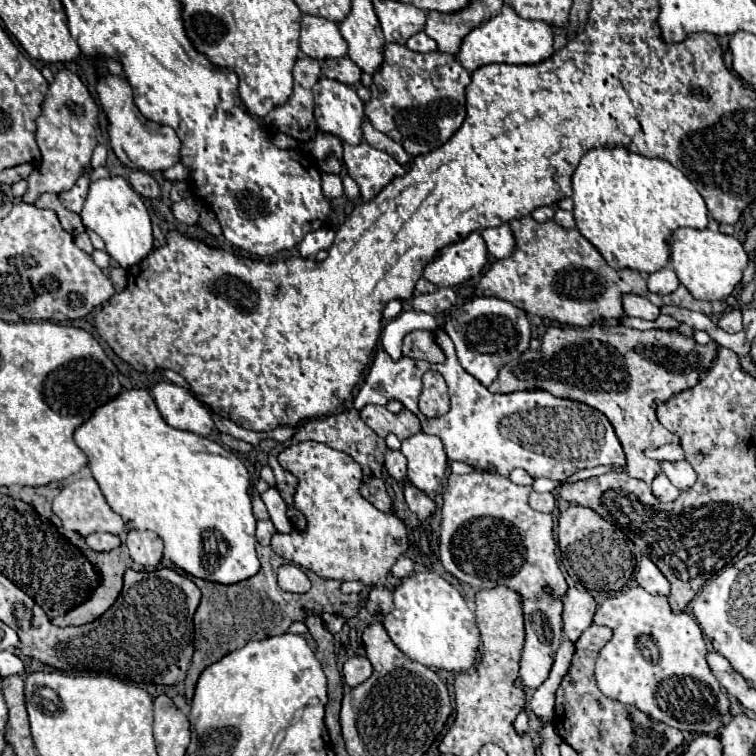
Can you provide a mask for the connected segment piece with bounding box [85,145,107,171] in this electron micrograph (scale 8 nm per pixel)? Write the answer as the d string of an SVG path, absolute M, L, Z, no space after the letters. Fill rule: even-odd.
M97 145L95 151L93 151L93 157L91 157L91 163L89 163L89 167L85 167L85 171L91 171L91 169L97 169L97 167L105 165L105 159L107 159L107 147Z

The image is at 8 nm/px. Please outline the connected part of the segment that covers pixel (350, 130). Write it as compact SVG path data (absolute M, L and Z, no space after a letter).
M321 77L315 87L315 121L321 131L341 137L349 145L359 145L363 139L363 101L353 87Z

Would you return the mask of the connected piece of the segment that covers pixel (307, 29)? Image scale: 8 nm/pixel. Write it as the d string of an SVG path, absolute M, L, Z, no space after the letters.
M303 15L299 41L301 51L319 61L347 55L347 43L341 37L339 27L323 17Z

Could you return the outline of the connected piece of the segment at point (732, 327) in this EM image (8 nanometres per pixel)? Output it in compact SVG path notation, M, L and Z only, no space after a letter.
M733 309L733 311L723 313L723 315L717 319L717 327L721 327L721 329L727 331L727 333L737 333L737 331L741 331L741 329L743 329L741 311L739 311L739 309Z

